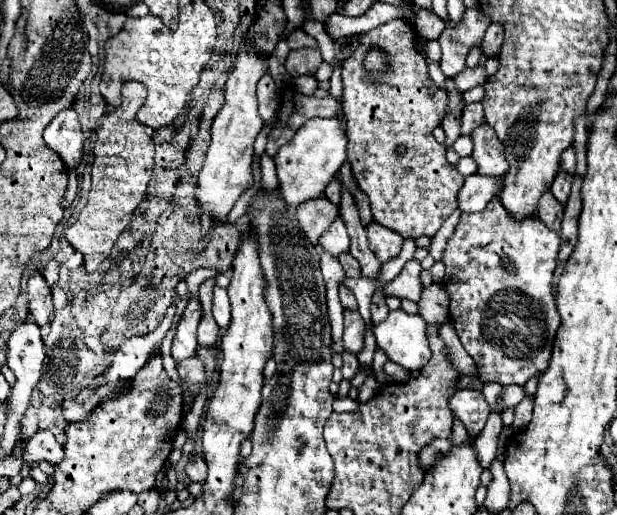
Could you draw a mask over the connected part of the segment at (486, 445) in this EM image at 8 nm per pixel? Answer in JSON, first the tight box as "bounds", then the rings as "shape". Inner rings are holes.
{"bounds":[475,413,501,469],"shape":[[[491,413],[487,419],[487,425],[483,427],[483,431],[479,433],[479,441],[475,441],[475,447],[479,449],[479,461],[481,465],[487,469],[491,457],[495,457],[495,449],[497,449],[497,435],[501,429],[501,415],[499,413]]]}

